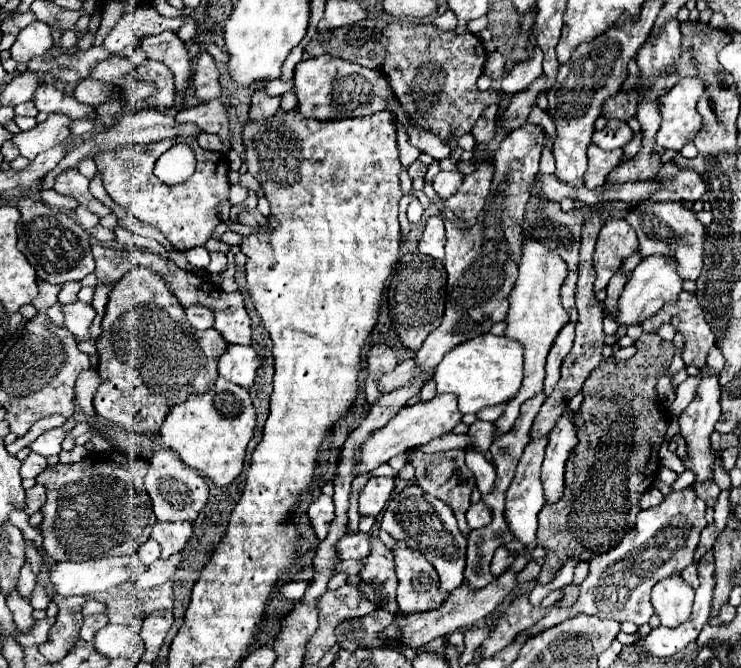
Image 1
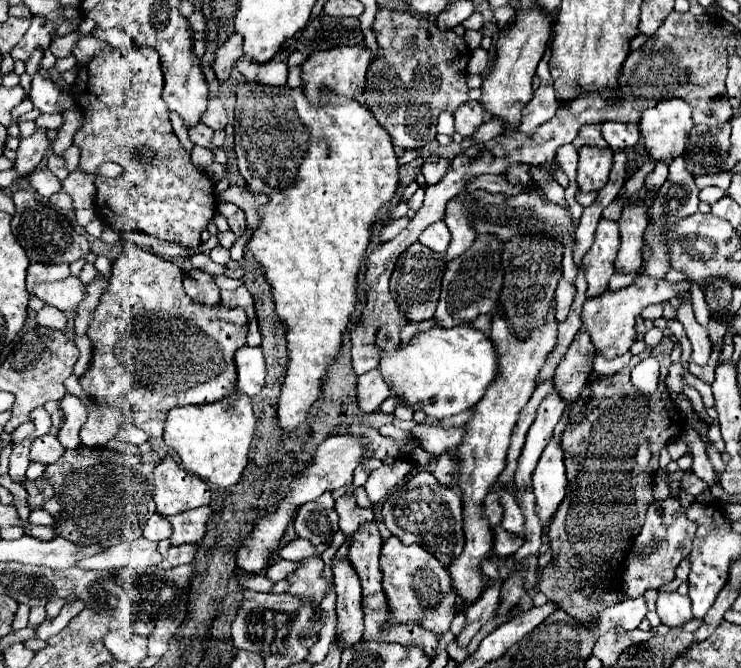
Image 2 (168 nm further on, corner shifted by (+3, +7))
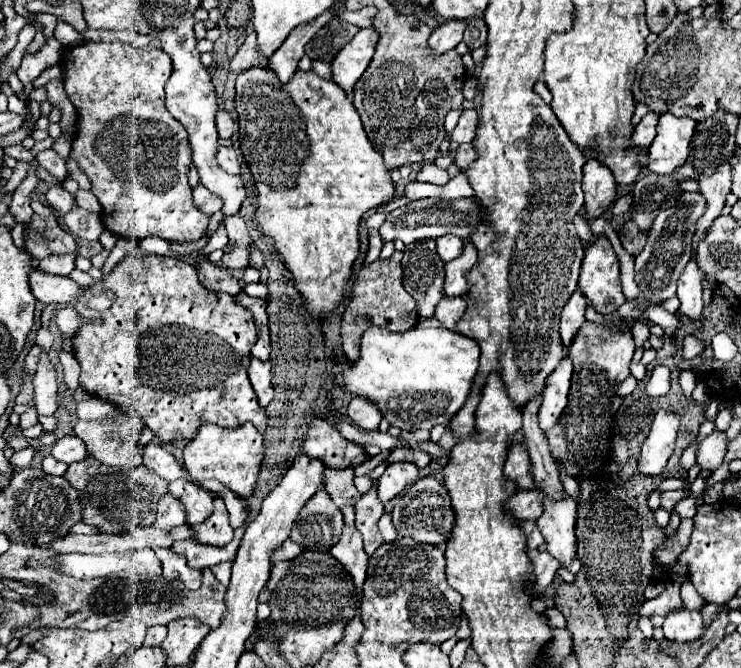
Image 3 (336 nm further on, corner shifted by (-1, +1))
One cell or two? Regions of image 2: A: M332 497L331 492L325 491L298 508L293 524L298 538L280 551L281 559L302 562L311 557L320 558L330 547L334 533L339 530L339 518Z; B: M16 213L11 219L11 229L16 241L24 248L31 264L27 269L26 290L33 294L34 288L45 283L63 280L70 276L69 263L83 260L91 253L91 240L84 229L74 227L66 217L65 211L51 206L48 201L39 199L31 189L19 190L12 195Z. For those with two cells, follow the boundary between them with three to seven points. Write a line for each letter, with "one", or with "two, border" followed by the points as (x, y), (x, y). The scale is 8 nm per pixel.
A: two, border (298, 538), (306, 538), (314, 544), (329, 542)
B: two, border (31, 263), (50, 264), (68, 264)

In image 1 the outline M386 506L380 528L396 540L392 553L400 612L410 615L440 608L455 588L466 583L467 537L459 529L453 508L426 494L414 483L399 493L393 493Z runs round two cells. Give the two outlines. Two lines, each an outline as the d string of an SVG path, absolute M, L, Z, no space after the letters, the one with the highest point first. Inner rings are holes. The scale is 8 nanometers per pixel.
M412 483L399 493L393 493L386 503L380 528L386 530L396 541L403 541L409 548L425 555L427 561L435 567L439 576L439 584L446 595L461 584L466 583L464 570L466 566L467 537L461 533L453 508L442 503L435 496L426 494L422 488Z
M396 541L392 548L396 572L396 601L403 615L430 612L436 610L446 601L446 592L442 591L439 576L425 555L409 548L403 541Z

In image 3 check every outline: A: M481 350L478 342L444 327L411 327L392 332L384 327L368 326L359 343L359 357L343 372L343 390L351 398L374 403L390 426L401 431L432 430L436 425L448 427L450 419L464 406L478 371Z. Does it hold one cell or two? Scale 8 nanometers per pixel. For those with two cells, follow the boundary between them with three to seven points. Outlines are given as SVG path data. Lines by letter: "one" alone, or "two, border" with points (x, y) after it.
A: one

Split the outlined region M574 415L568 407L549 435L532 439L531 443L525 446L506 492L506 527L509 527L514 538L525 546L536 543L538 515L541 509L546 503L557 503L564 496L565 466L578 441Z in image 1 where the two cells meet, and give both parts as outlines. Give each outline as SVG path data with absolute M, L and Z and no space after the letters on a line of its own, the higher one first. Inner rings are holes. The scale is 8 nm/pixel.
M568 407L548 435L549 443L541 467L546 503L557 503L564 496L565 466L578 441L574 415Z
M548 435L532 439L530 444L525 446L524 452L519 459L515 469L515 475L506 492L505 520L506 527L513 533L514 538L525 546L536 543L538 529L538 515L546 504L541 482L541 467L549 443Z

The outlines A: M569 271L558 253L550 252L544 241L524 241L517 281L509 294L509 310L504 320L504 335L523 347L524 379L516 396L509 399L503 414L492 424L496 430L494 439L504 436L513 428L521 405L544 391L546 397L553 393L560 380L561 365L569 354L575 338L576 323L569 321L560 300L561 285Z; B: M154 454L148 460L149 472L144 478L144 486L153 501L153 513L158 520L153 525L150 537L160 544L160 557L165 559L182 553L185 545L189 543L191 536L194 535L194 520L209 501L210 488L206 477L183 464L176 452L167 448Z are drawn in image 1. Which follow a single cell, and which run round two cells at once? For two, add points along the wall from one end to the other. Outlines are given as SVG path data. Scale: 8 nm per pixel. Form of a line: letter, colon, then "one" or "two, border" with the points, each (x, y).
A: two, border (569, 321), (557, 334), (546, 356), (545, 377), (543, 380), (544, 390)
B: two, border (157, 521), (175, 521), (193, 521)

